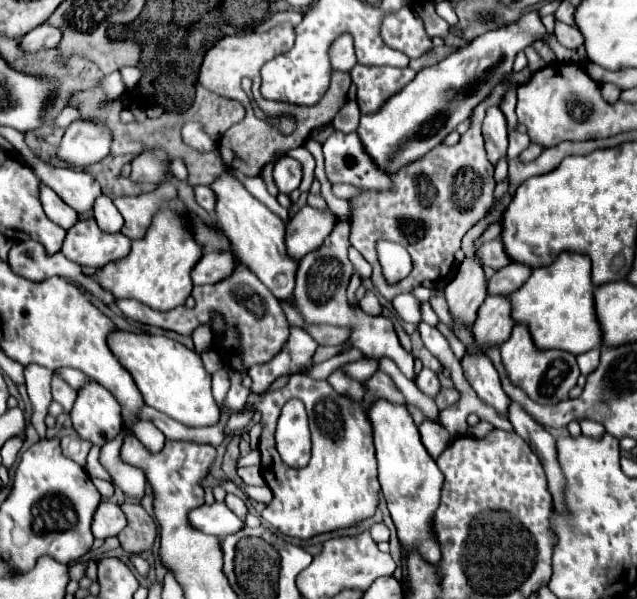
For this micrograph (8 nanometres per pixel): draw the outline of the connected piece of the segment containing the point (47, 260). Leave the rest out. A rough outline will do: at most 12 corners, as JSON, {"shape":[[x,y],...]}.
{"shape":[[36,240],[16,242],[14,274],[42,282],[52,276],[78,282],[104,304],[114,298],[82,274],[62,252],[50,256]]}

